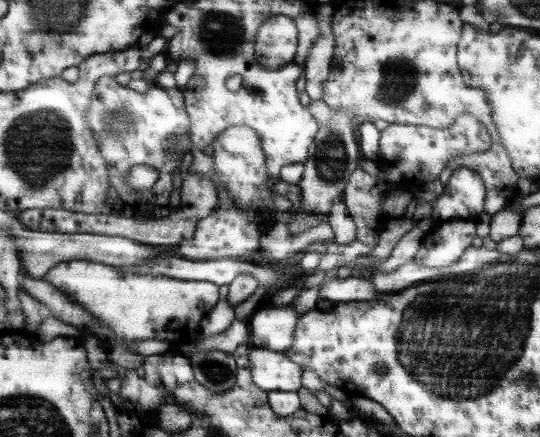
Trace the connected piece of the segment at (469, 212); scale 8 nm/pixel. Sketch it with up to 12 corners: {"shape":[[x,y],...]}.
{"shape":[[472,169],[455,170],[433,202],[437,221],[476,221],[486,185]]}

